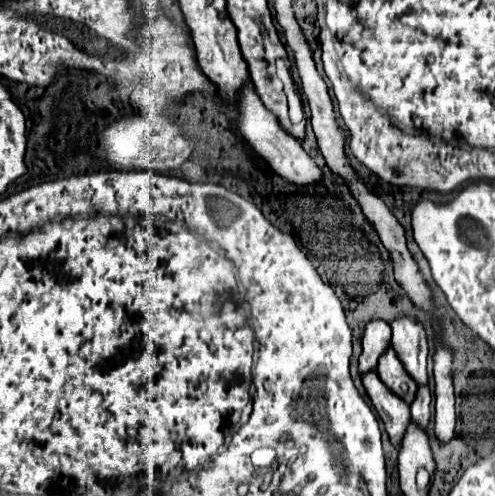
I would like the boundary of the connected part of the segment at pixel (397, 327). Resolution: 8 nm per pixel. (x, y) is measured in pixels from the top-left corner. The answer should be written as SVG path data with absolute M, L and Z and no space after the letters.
M408 317L396 319L392 323L392 347L408 371L408 375L418 383L428 383L428 371L426 371L426 359L428 359L428 343L426 343L426 331L422 323L414 323Z

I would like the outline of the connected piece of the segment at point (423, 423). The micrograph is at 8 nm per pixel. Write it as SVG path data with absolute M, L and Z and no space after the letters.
M418 387L416 401L410 405L410 409L412 409L412 421L422 431L426 431L430 425L430 401L432 401L432 397L430 397L428 387Z

